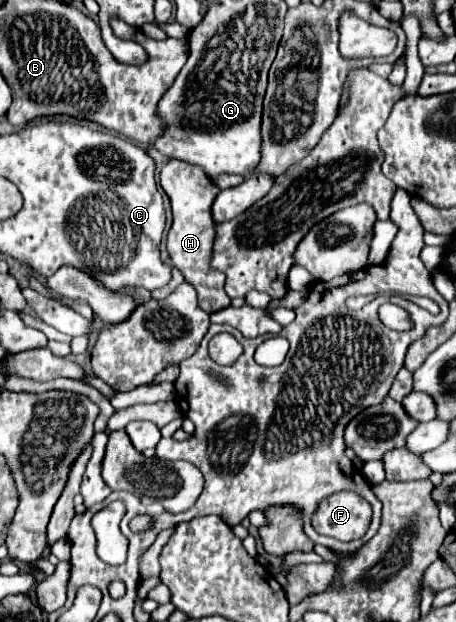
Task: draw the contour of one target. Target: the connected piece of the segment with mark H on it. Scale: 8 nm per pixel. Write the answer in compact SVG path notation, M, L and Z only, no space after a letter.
M171 159L163 169L159 183L171 199L173 225L167 237L167 251L173 265L183 273L185 281L193 283L199 295L199 307L207 313L225 309L231 305L231 297L225 293L225 275L211 267L213 243L215 243L215 221L211 215L211 205L219 193L219 187L205 175L197 165Z

